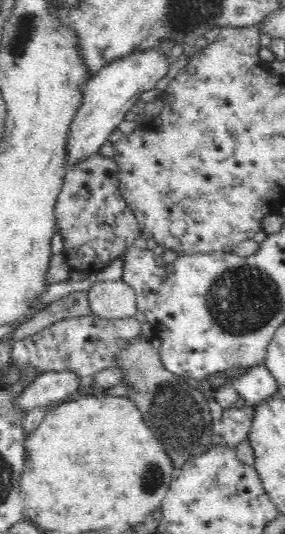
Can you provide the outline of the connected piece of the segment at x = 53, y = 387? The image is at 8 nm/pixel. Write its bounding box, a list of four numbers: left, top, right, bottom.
[17,369,80,411]

